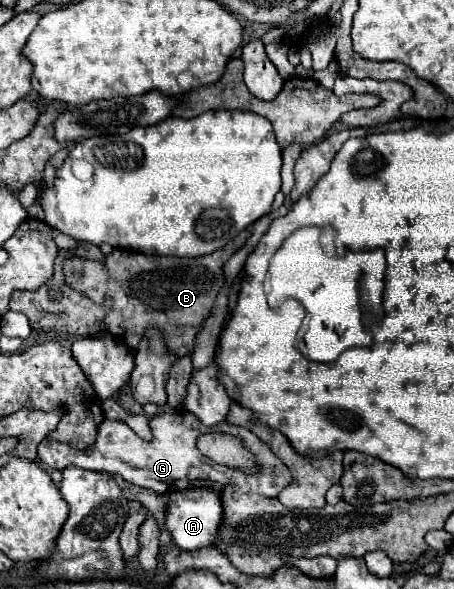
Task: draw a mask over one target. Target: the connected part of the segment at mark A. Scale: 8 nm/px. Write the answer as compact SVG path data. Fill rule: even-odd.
M191 488L191 490L175 490L165 494L167 506L165 506L165 518L163 528L171 534L171 540L181 550L199 550L215 540L217 526L221 522L221 500L219 494L215 494L209 488Z

